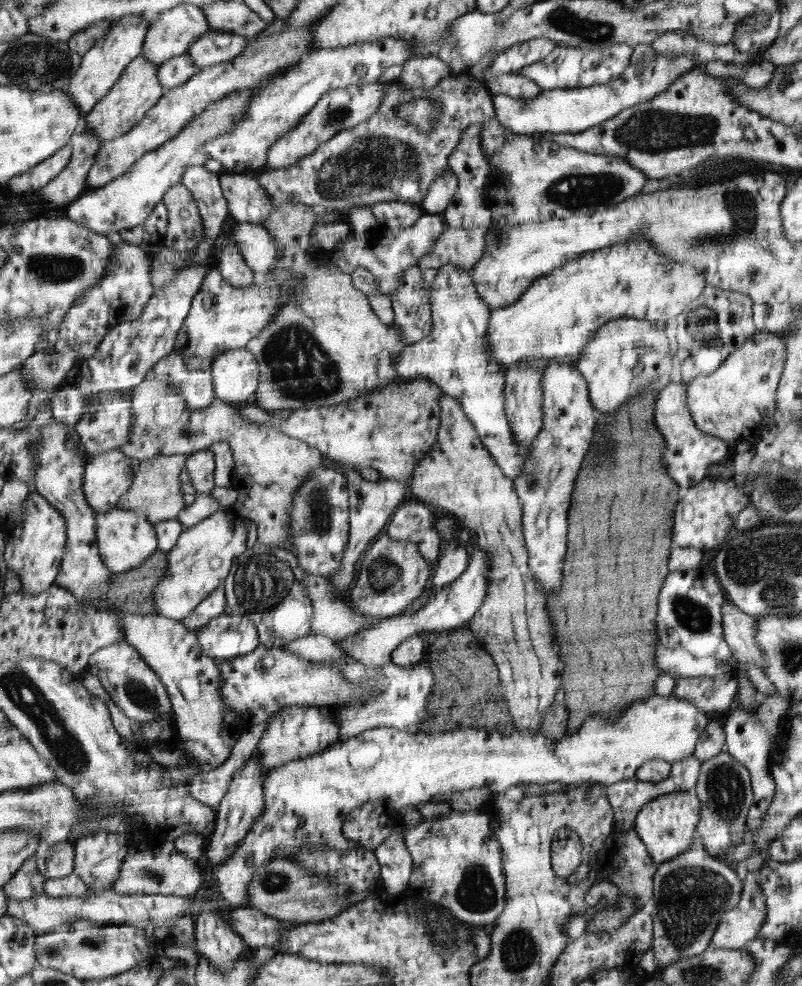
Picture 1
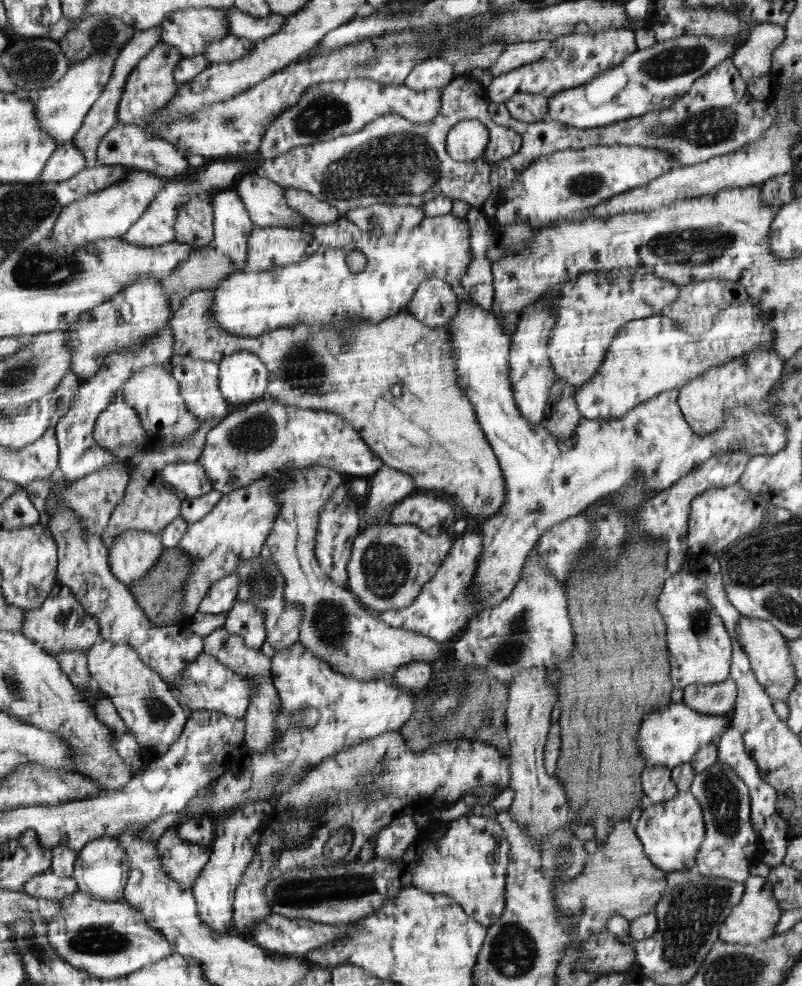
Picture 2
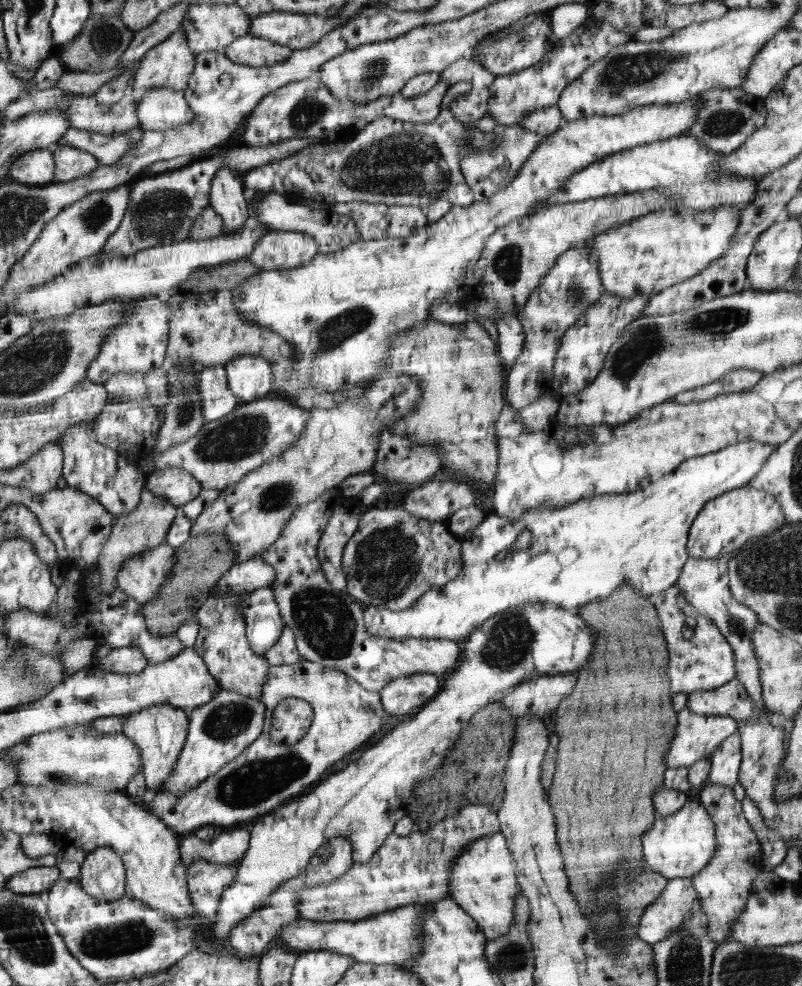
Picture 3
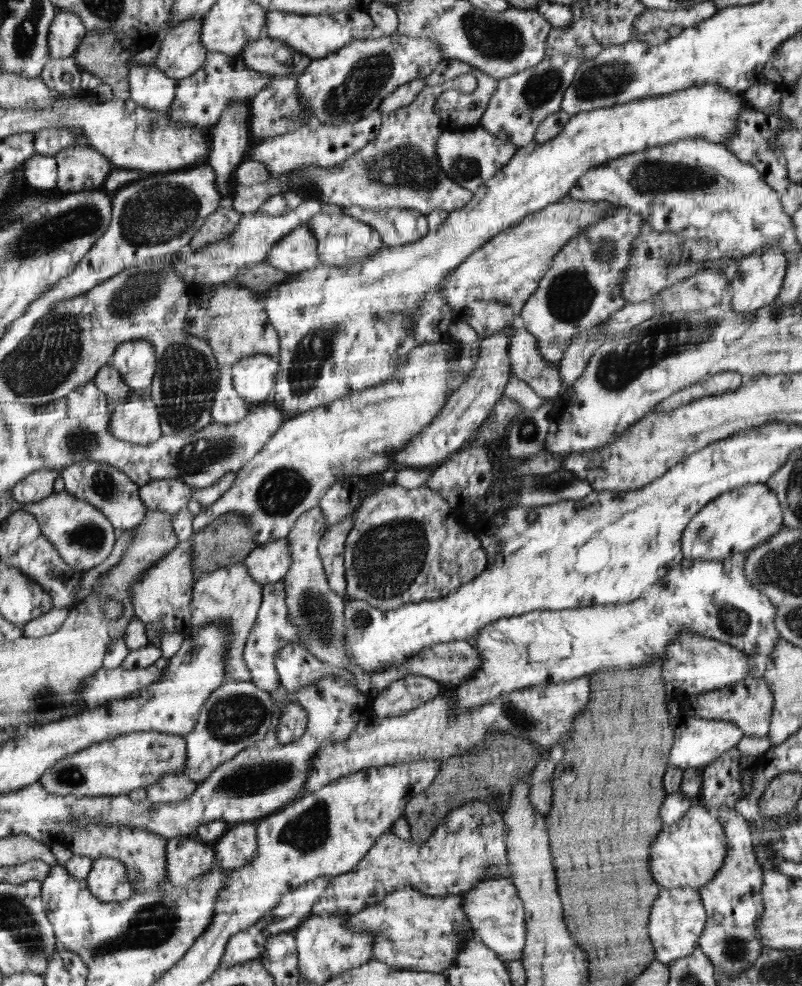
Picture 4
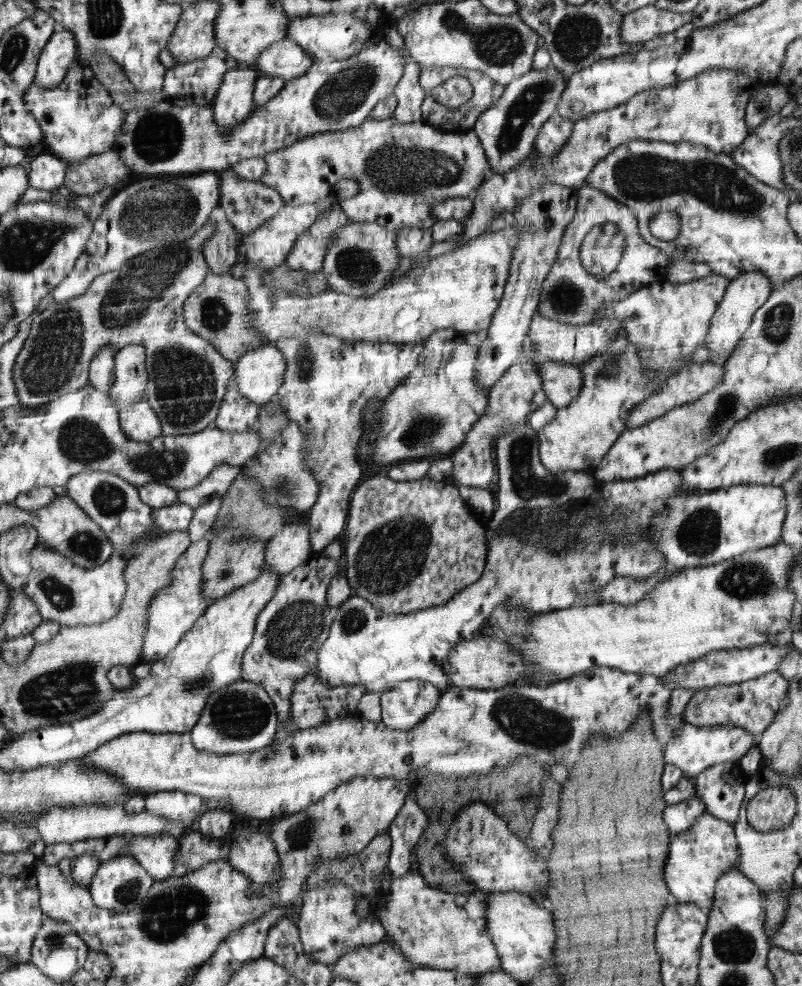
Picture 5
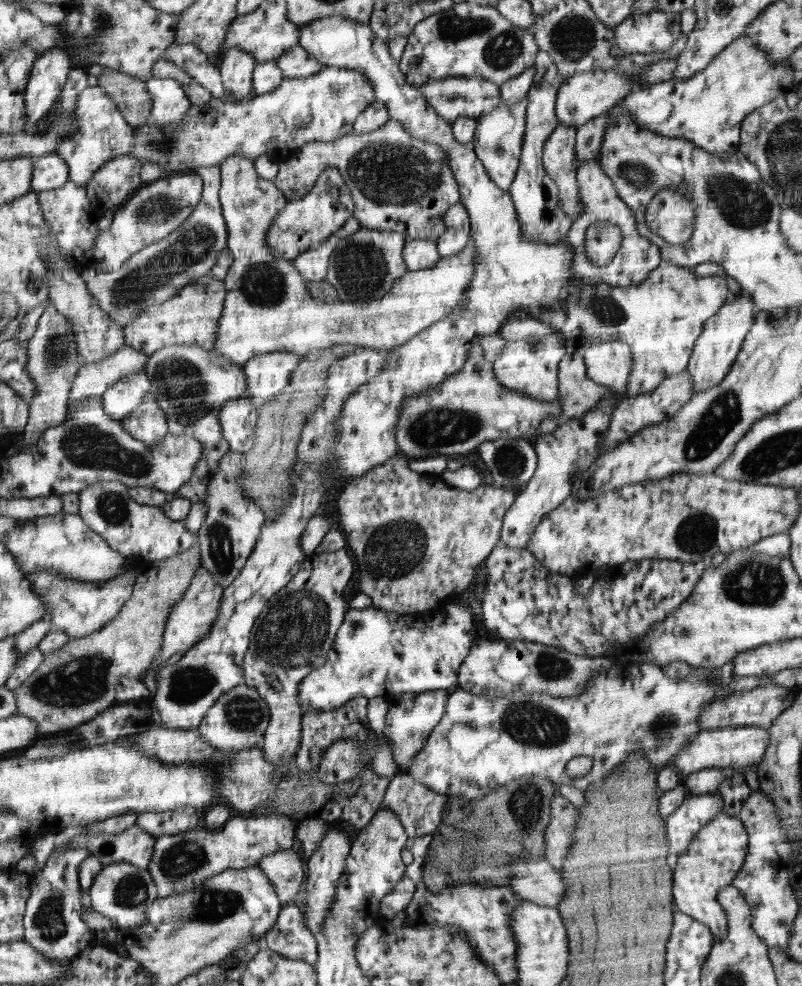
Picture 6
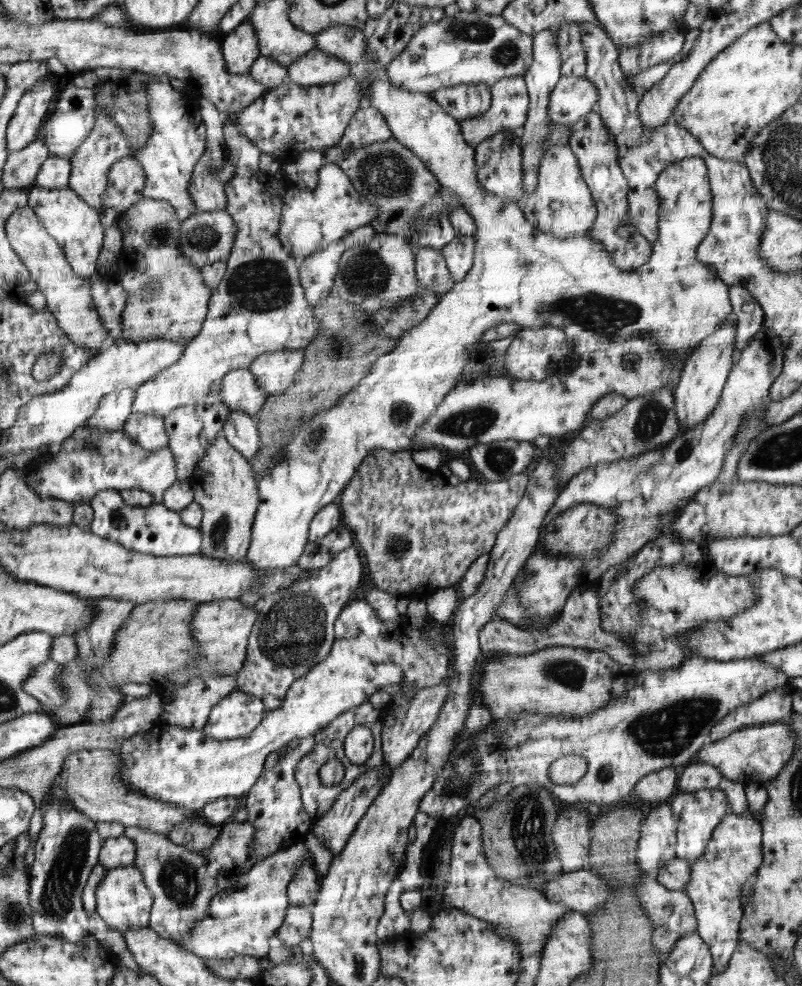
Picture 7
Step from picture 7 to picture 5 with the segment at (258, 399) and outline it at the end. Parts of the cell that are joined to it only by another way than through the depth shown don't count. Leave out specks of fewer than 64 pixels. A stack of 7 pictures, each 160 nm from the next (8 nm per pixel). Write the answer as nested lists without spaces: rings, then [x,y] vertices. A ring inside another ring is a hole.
[[[211,216],[207,224],[188,240],[139,254],[121,266],[120,270],[96,277],[82,296],[63,303],[51,301],[44,311],[33,315],[30,334],[16,358],[12,372],[19,405],[27,410],[38,410],[43,404],[64,397],[65,393],[71,394],[83,389],[90,384],[91,362],[95,360],[96,354],[102,352],[104,345],[116,347],[118,351],[125,346],[138,344],[147,350],[147,370],[151,374],[151,381],[148,382],[146,396],[148,403],[162,420],[162,436],[194,435],[211,427],[219,415],[227,390],[233,383],[234,364],[220,355],[211,342],[194,334],[187,327],[186,318],[183,318],[183,306],[210,272],[203,246],[214,233],[215,222]]]

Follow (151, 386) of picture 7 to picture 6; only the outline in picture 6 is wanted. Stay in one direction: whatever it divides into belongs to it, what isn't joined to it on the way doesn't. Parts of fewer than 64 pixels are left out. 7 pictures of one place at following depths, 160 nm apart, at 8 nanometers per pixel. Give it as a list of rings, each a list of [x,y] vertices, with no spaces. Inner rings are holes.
[[[244,156],[230,157],[219,166],[222,171],[222,188],[219,199],[222,203],[223,217],[227,221],[227,249],[234,255],[234,264],[223,280],[227,289],[219,318],[218,337],[210,346],[218,355],[224,355],[230,363],[243,366],[247,361],[260,354],[288,352],[299,357],[309,352],[326,349],[334,345],[358,345],[370,349],[388,351],[403,345],[423,330],[430,328],[443,317],[455,313],[467,301],[467,290],[474,280],[478,266],[478,250],[470,240],[466,248],[454,256],[442,256],[432,267],[426,270],[407,271],[394,284],[390,293],[367,303],[342,302],[340,299],[320,302],[308,292],[303,275],[296,270],[291,259],[278,258],[271,251],[267,241],[267,232],[275,218],[284,208],[287,197],[274,186],[274,181],[262,180],[255,169],[253,159]]]

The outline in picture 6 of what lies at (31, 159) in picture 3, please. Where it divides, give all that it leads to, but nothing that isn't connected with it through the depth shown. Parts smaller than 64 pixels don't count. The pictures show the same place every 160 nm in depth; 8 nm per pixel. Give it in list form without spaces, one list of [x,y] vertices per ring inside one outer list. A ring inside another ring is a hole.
[[[56,153],[34,160],[34,180],[31,181],[31,186],[37,194],[59,189],[69,180],[70,168]]]

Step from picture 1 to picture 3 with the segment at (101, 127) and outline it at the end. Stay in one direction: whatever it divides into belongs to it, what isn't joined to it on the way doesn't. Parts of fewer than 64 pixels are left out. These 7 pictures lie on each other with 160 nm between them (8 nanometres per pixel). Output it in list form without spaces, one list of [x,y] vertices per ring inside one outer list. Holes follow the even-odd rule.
[[[182,27],[170,34],[164,42],[152,47],[141,58],[130,86],[129,93],[135,98],[136,104],[152,89],[170,89],[181,92],[186,89],[191,74],[195,70],[196,57],[195,51],[191,49],[188,42],[186,31],[182,30]]]

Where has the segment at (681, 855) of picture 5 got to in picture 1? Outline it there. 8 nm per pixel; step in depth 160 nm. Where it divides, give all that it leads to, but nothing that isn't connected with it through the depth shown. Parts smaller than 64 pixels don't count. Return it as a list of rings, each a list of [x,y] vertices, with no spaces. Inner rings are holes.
[[[676,791],[660,795],[644,804],[635,818],[634,828],[639,838],[646,844],[651,859],[656,864],[662,864],[691,849],[696,824],[699,824],[701,816],[702,803],[698,795],[694,791]]]

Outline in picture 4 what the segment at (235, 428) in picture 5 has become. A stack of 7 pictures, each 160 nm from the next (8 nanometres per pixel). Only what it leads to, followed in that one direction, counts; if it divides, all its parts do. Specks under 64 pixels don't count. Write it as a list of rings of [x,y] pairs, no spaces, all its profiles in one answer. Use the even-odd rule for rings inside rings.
[[[221,368],[214,408],[211,412],[213,423],[228,425],[242,421],[250,413],[251,405],[235,390],[231,368]]]

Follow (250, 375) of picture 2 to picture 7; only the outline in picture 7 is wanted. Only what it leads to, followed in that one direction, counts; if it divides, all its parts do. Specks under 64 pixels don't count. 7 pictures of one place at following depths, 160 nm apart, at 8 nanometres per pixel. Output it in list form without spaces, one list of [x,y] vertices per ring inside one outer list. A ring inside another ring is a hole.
[[[280,350],[257,357],[248,370],[255,375],[267,397],[282,394],[295,384],[303,368],[303,350]]]

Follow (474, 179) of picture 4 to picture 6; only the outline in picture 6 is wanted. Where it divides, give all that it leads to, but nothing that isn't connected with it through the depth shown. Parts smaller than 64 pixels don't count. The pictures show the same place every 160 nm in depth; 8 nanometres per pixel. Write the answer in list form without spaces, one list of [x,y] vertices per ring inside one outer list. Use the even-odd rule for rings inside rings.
[[[387,120],[378,130],[368,134],[356,134],[352,131],[330,142],[309,142],[296,153],[294,158],[288,158],[279,164],[275,178],[276,186],[287,199],[295,201],[306,197],[318,184],[324,170],[337,168],[351,190],[354,217],[358,219],[362,229],[392,231],[409,238],[437,241],[447,229],[444,215],[460,200],[459,183],[450,165],[451,156],[448,152],[443,150],[442,146],[415,138],[403,123],[397,120]]]

